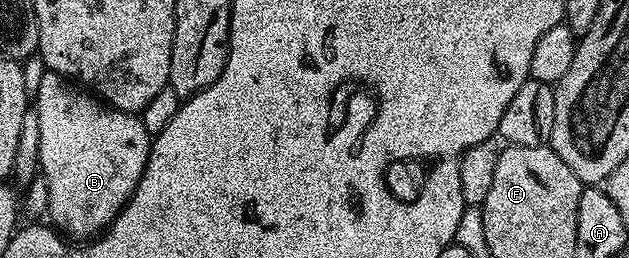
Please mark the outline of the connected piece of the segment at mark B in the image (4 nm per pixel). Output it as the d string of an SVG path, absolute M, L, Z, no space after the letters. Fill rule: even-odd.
M46 70L41 77L40 88L32 96L32 109L40 116L40 174L48 184L48 208L46 209L49 221L55 230L63 235L75 234L75 239L90 240L102 233L107 226L114 223L118 213L126 206L126 201L132 196L132 192L140 184L140 176L144 176L144 168L148 164L150 155L151 134L144 128L141 117L138 114L129 114L127 110L116 110L113 106L91 96L85 89L79 88L73 81L67 80L55 70Z

